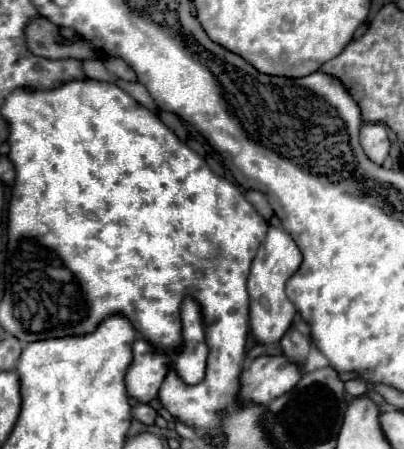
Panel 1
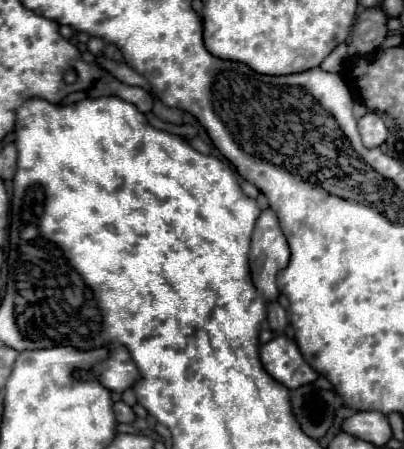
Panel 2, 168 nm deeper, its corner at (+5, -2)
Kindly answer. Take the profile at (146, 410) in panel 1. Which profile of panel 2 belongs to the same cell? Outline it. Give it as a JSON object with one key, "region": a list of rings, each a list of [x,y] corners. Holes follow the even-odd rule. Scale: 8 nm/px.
{"region":[[[122,400],[114,402],[114,414],[116,414],[118,422],[134,422],[134,418],[136,418],[134,412],[132,412],[132,408],[128,404],[124,404]]]}

